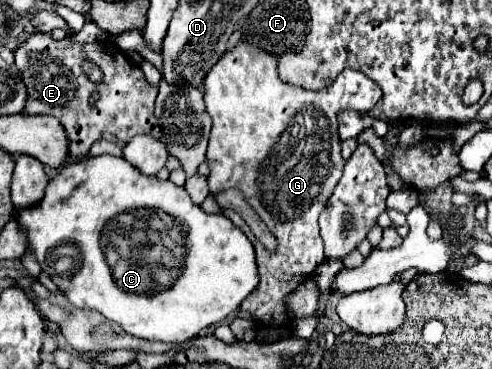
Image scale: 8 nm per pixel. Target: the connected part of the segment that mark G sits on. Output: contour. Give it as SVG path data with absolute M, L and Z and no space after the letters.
M239 43L231 53L225 53L207 73L203 85L207 113L213 117L213 129L207 149L209 189L211 193L219 193L231 187L241 189L247 203L257 211L257 215L265 221L265 225L277 239L277 249L269 255L269 251L255 239L255 235L247 231L247 237L255 247L261 283L241 303L241 309L251 313L253 321L259 321L263 325L289 325L291 315L287 309L287 297L301 283L313 277L315 269L325 261L317 217L325 209L329 195L339 183L345 165L341 157L341 139L337 135L337 111L369 111L381 99L381 89L369 77L353 69L345 69L335 79L335 83L323 91L307 91L299 87L293 89L293 85L279 81L277 59L249 43Z

